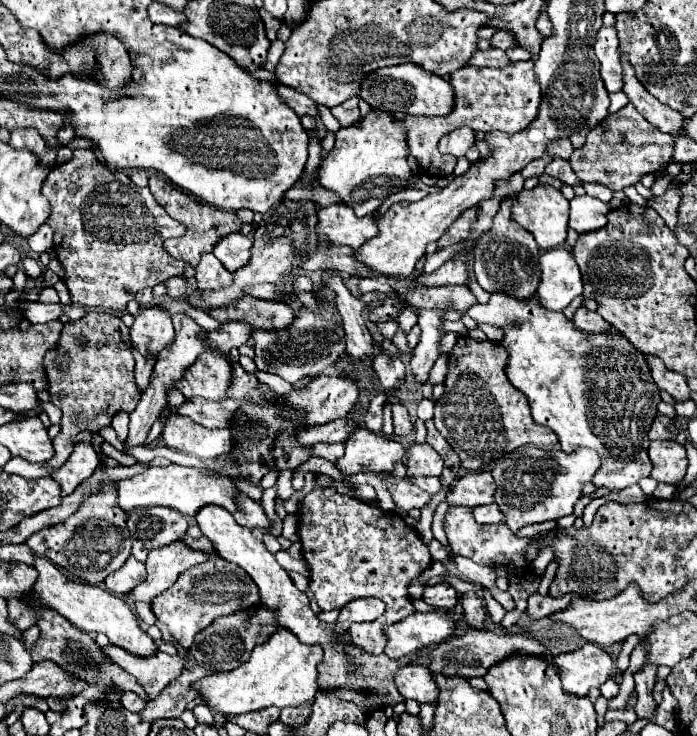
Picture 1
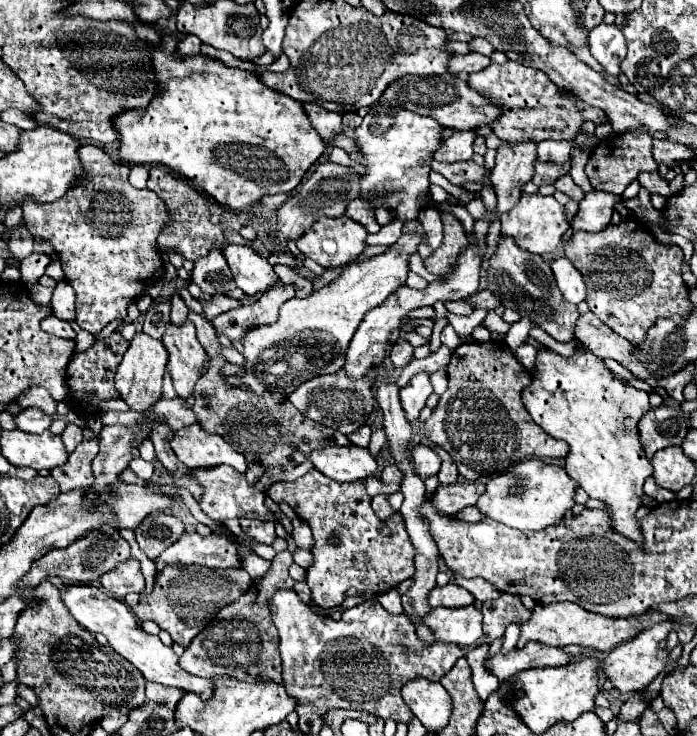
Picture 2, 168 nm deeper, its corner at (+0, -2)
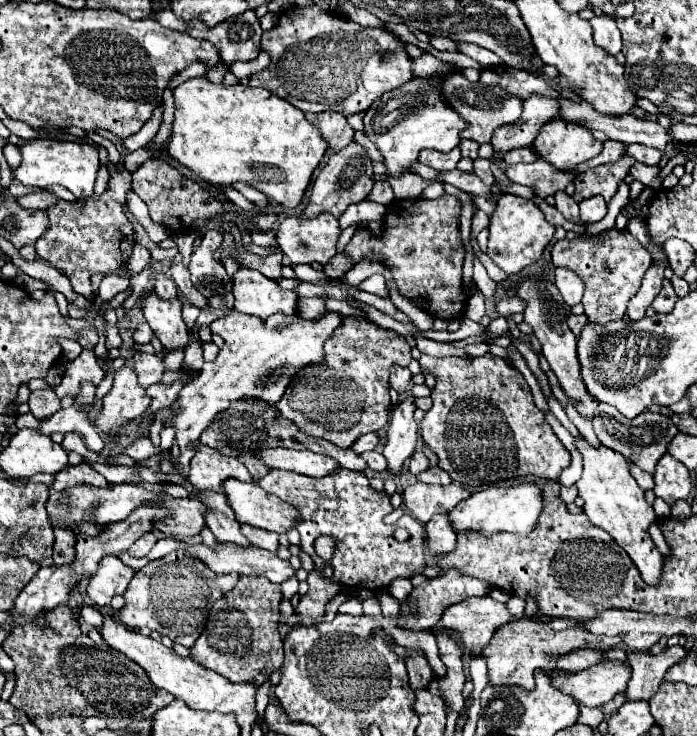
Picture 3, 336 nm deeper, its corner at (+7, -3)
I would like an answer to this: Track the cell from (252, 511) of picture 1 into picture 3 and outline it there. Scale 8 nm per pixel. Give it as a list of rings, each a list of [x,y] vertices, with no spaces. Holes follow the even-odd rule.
[[[241,525],[243,535],[259,549],[267,549],[267,551],[277,551],[279,549],[279,535],[271,533],[271,531],[261,531],[249,525]]]

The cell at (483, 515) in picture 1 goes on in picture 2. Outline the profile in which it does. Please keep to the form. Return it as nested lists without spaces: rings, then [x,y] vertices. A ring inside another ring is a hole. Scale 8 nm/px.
[[[470,506],[470,508],[460,510],[456,516],[462,518],[462,520],[466,520],[466,522],[482,522],[486,518],[484,514],[480,514],[480,510],[476,510],[476,506]]]

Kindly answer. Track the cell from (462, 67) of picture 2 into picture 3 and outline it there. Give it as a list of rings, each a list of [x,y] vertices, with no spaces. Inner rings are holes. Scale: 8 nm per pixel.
[[[423,53],[419,59],[413,59],[413,75],[415,77],[425,77],[431,73],[437,73],[443,69],[443,61],[433,57],[431,53]]]

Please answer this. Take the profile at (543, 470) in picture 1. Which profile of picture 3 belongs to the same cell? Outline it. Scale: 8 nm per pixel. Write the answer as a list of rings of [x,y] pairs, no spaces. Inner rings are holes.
[[[523,483],[511,489],[503,487],[487,487],[483,491],[473,493],[469,499],[457,503],[449,511],[449,523],[455,533],[465,531],[477,531],[481,535],[495,535],[495,533],[517,533],[517,535],[529,535],[535,529],[537,517],[541,513],[541,491],[533,483]]]

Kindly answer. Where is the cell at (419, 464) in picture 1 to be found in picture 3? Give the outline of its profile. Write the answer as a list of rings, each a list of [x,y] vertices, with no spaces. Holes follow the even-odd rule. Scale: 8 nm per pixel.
[[[415,451],[415,455],[409,459],[409,471],[413,475],[421,473],[421,471],[427,471],[429,469],[429,459],[423,455],[423,451]]]

